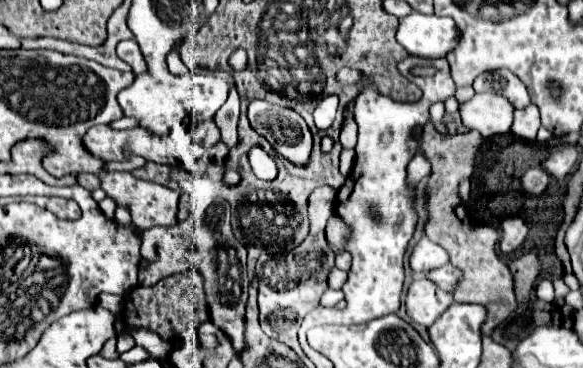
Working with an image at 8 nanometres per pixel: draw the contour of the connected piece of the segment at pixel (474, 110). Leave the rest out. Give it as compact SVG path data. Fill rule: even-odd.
M475 94L459 106L461 122L467 130L477 130L483 138L507 134L513 122L513 106L495 94Z

